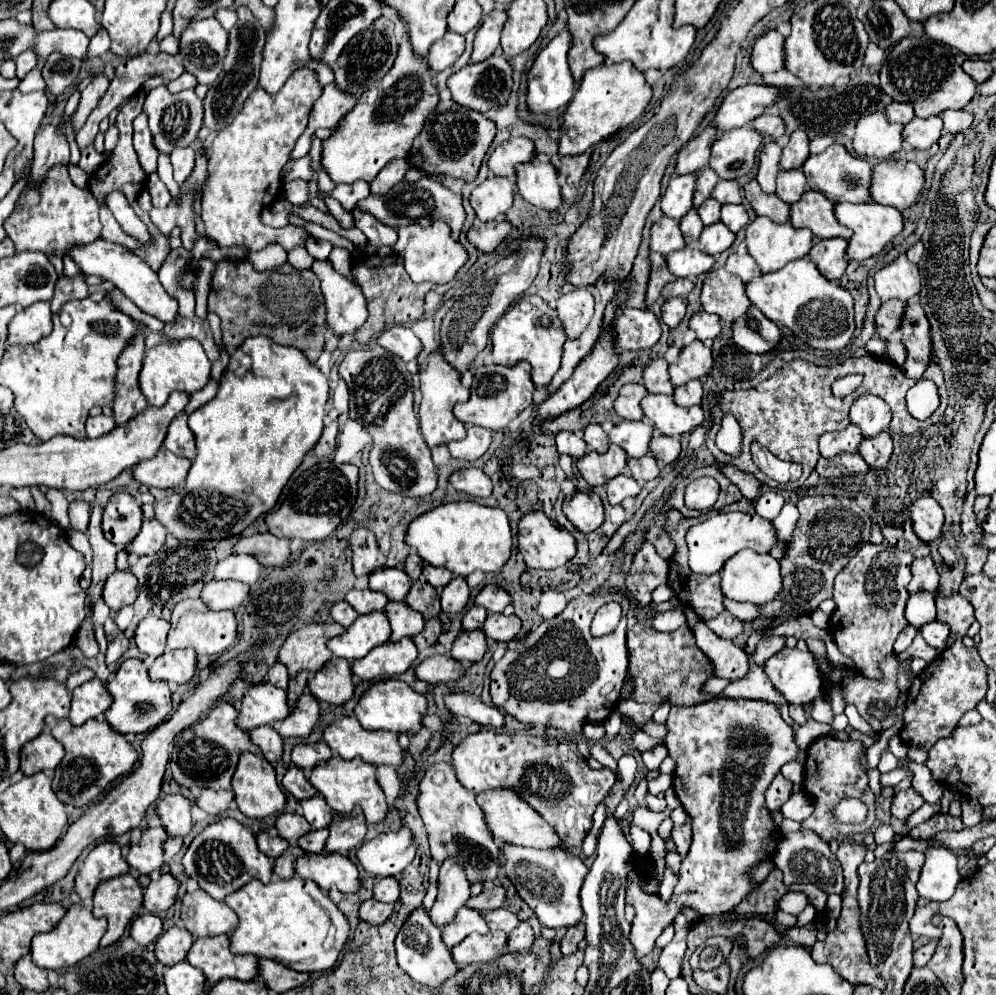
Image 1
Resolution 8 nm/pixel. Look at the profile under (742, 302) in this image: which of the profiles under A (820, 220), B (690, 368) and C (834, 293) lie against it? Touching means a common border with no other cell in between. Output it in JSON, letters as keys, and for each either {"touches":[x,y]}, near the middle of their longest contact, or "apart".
{"A":"apart","B":"apart","C":{"touches":[746,295]}}

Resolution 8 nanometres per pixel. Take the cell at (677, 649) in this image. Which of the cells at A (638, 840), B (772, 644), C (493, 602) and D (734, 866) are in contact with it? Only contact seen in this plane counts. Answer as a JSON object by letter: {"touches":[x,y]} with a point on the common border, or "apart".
{"A":"apart","B":"apart","C":"apart","D":{"touches":[693,704]}}

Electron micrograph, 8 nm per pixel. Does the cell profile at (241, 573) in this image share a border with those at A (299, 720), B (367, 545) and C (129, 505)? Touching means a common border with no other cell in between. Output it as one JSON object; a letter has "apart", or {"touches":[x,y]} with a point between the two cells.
{"A":"apart","B":"apart","C":"apart"}

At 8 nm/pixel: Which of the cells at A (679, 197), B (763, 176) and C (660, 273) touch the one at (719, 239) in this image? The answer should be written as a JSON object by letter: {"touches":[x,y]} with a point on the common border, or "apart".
{"A":"apart","B":"apart","C":"apart"}

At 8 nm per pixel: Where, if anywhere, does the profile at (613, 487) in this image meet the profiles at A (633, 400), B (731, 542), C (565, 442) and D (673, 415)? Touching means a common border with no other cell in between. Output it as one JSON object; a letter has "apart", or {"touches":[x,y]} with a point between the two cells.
{"A":"apart","B":"apart","C":"apart","D":"apart"}

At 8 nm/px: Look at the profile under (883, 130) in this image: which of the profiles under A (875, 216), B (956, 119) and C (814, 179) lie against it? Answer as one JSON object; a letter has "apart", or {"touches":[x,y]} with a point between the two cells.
{"A":"apart","B":"apart","C":{"touches":[860,156]}}

